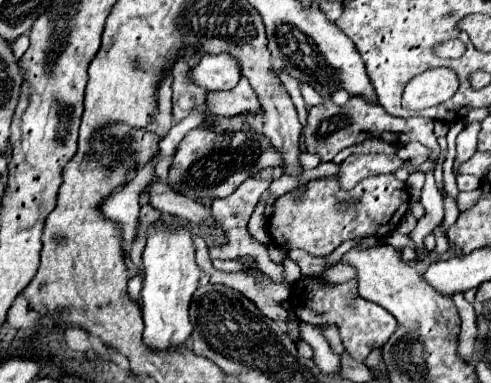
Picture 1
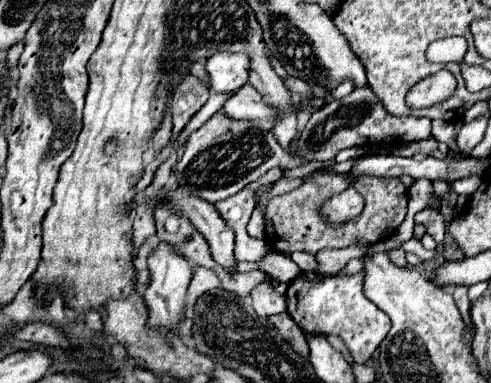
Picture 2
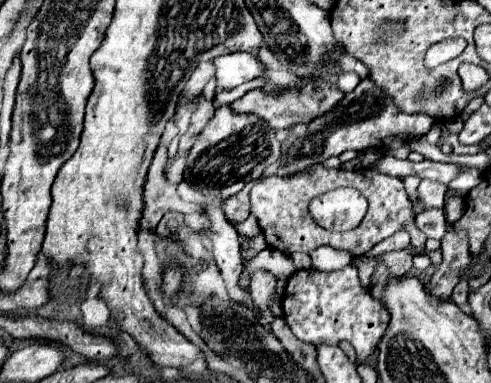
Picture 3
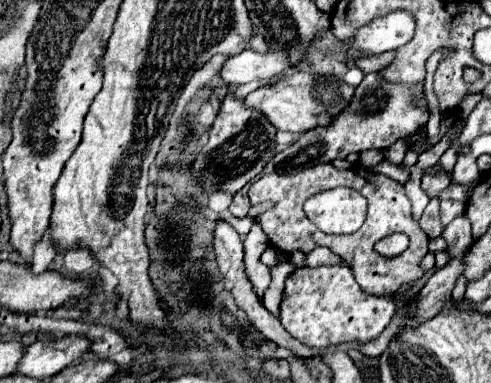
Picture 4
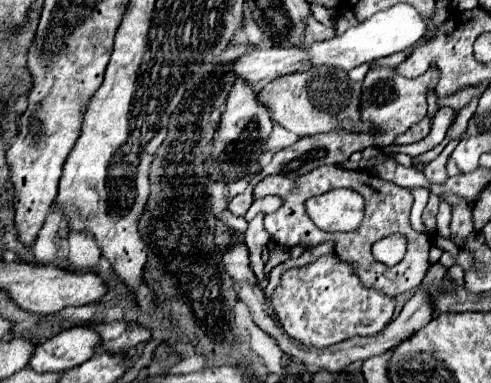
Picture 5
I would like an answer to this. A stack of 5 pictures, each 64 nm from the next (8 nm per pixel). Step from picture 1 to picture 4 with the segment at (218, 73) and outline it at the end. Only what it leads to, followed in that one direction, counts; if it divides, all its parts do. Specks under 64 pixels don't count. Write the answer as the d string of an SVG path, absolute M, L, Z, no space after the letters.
M244 50L236 56L226 58L220 70L220 78L228 86L260 80L274 76L278 72L284 72L290 66L288 56L282 52L268 52L268 54L258 54L254 50Z

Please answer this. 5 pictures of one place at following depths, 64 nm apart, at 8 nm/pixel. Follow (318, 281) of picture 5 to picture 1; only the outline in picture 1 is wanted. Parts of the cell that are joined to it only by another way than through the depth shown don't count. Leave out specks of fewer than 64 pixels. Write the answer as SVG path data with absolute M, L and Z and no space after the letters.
M318 278L298 280L298 284L294 284L290 292L290 306L302 322L310 322L314 326L338 326L344 348L358 362L364 362L372 348L384 346L386 340L390 340L392 332L396 332L396 318L386 308L360 298L356 290L356 280L348 280L346 284L338 286L318 282Z

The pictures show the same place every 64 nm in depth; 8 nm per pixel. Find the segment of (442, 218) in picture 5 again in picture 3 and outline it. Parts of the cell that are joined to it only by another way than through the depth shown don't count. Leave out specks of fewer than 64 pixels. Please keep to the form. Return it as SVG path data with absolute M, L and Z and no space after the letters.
M450 198L448 202L446 202L446 206L444 206L444 210L446 210L446 218L448 218L448 222L453 224L457 221L457 216L462 216L464 213L465 202L464 199L458 198Z

